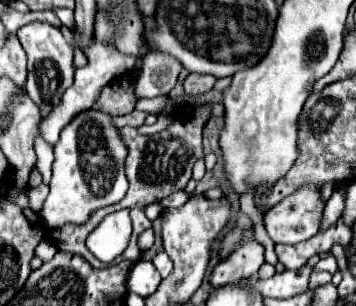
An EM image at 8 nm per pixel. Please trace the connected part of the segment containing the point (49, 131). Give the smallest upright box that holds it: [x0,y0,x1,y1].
[40,37,136,145]

